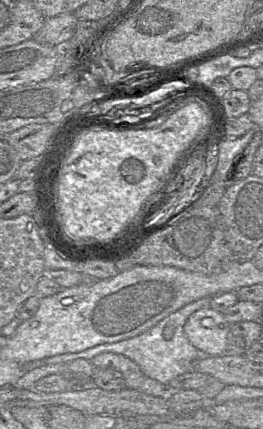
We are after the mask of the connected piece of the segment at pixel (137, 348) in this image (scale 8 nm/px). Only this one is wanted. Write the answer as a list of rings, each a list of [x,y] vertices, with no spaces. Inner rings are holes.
[[[204,297],[187,304],[162,319],[152,328],[135,337],[115,343],[97,345],[82,352],[73,354],[60,354],[30,362],[25,365],[25,373],[41,366],[52,364],[68,364],[76,359],[91,360],[93,357],[101,353],[112,352],[123,355],[134,361],[140,367],[141,371],[146,377],[155,379],[164,385],[168,385],[169,382],[177,376],[194,371],[194,361],[201,357],[201,352],[198,351],[187,339],[184,333],[184,325],[192,313],[202,308],[209,308],[211,299],[212,297]],[[167,325],[172,325],[175,328],[175,333],[171,340],[165,340],[163,338],[163,330]]]

